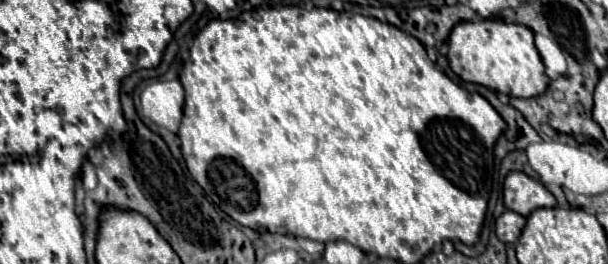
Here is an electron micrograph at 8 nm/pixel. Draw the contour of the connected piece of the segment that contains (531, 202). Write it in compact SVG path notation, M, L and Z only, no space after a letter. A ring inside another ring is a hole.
M513 171L505 177L505 191L503 201L507 209L513 209L519 215L529 215L535 209L555 207L555 197L543 187L543 183L531 179L521 171Z

